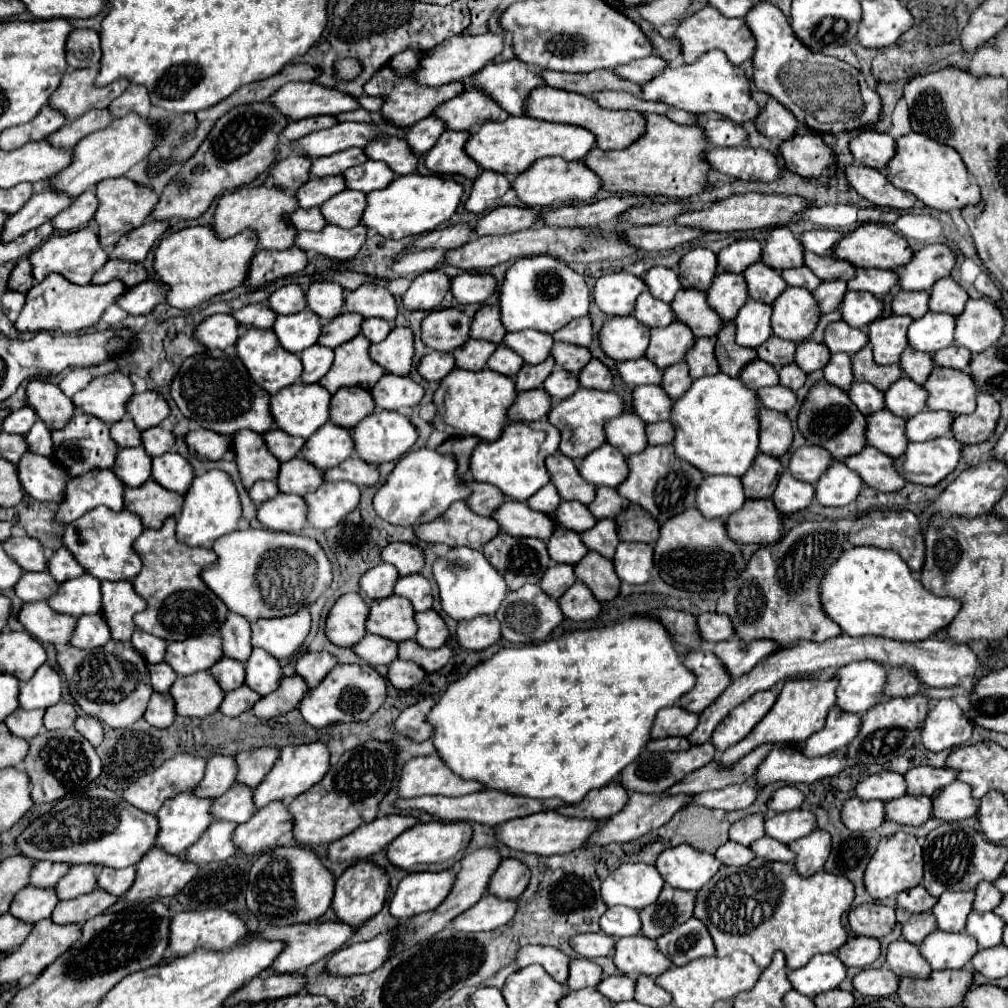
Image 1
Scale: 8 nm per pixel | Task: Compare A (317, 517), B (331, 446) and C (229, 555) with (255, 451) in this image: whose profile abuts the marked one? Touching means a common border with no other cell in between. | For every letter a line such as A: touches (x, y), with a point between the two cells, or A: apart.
A: apart
B: apart
C: apart

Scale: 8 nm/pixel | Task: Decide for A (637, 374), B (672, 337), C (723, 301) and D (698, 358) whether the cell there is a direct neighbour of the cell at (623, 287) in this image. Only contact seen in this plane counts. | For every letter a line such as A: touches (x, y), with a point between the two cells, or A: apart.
A: apart
B: apart
C: apart
D: apart

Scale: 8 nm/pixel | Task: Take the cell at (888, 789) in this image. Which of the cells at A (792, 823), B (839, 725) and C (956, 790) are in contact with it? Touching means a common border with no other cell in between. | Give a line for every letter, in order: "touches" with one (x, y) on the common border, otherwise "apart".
A: apart
B: apart
C: apart

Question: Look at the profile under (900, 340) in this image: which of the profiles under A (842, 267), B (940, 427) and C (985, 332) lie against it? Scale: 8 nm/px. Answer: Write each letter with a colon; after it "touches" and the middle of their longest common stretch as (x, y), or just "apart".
A: apart
B: apart
C: apart

